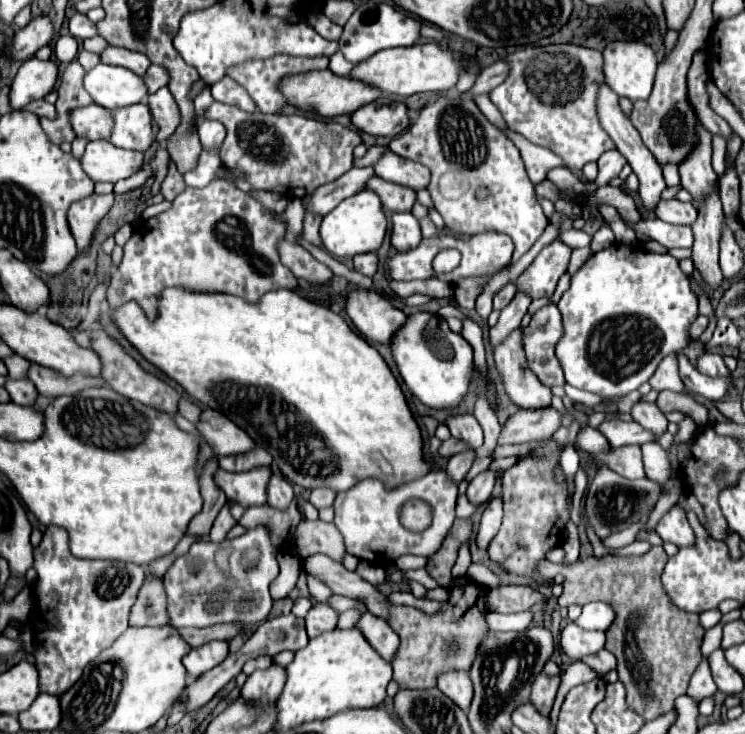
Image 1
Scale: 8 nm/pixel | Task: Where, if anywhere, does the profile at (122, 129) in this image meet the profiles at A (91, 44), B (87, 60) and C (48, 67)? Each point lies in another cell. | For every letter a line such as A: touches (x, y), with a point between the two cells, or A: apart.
A: apart
B: apart
C: apart

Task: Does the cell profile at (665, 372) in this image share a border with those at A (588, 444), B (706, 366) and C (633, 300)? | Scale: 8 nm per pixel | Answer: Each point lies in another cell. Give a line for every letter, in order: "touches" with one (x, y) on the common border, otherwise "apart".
A: apart
B: apart
C: touches (658, 365)

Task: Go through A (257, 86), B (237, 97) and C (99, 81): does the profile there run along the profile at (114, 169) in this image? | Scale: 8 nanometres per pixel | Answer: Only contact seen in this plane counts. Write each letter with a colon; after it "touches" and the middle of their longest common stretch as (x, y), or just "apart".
A: apart
B: apart
C: apart

